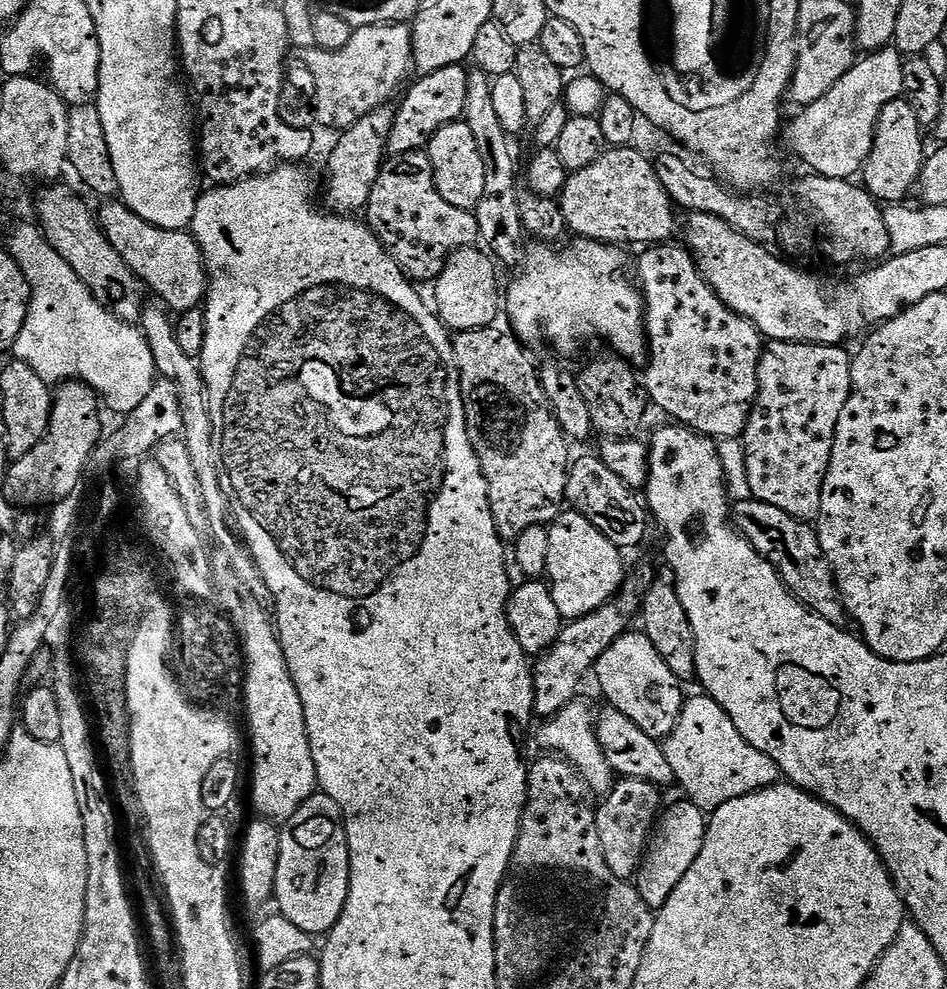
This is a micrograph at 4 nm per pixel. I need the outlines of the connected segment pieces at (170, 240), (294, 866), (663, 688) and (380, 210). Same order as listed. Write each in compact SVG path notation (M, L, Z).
M104 202L101 204L104 205L101 206L100 212L98 208L99 226L106 234L110 246L114 246L114 250L118 250L118 254L122 254L122 262L126 262L126 266L130 266L137 281L147 291L149 288L157 296L153 297L173 313L179 314L188 312L192 308L200 308L208 291L208 273L204 266L204 256L200 252L198 242L191 231L160 229L158 226L146 222L146 218L138 218L138 214L134 214L134 210L127 208L123 202Z
M313 794L304 805L297 810L288 819L288 821L280 828L280 849L278 850L278 870L276 871L276 890L274 893L274 904L277 904L279 915L286 917L290 922L294 922L294 926L298 926L298 930L308 933L309 936L316 938L318 934L327 934L332 931L332 927L338 922L338 918L342 914L342 910L346 906L346 898L348 897L348 887L350 886L350 854L348 853L348 839L346 838L346 830L344 829L344 813L338 810L338 806L334 802L334 798L323 794Z
M642 630L623 632L598 658L594 669L596 684L611 707L618 709L638 730L646 730L650 738L663 742L678 726L678 718L684 709L686 693L683 692L682 682L662 662L662 654L654 650L654 642Z
M424 150L407 152L401 156L385 159L384 166L378 174L378 182L374 182L374 190L370 190L366 223L382 242L382 246L388 251L390 258L413 282L421 282L420 280L435 282L454 253L463 248L471 248L480 240L480 227L476 221L475 211L450 206L450 202L446 202L446 198L442 198L442 194L438 194L432 163L427 151Z

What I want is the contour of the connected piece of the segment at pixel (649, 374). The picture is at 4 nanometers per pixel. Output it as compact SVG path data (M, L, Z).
M672 246L645 247L636 264L635 279L644 297L644 326L648 329L649 354L645 372L642 372L647 399L653 405L656 403L672 419L669 421L677 425L691 428L716 442L735 440L743 437L752 404L760 393L758 366L766 351L766 341L752 323L725 306L720 295L700 273L696 259L687 247L668 247Z

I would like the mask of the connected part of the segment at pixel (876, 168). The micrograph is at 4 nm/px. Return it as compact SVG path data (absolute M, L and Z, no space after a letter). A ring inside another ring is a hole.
M901 98L890 102L878 118L874 146L870 150L870 158L864 164L862 173L863 187L868 189L871 196L881 202L887 200L904 200L908 191L917 187L920 171L926 159L922 125L914 114L914 110Z

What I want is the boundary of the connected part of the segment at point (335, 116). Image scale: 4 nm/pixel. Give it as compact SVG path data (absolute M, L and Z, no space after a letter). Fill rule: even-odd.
M405 23L366 25L353 29L348 42L338 50L325 50L312 46L312 58L303 65L303 69L312 76L311 83L315 89L314 119L321 128L349 128L358 120L389 103L394 92L399 88L412 63L412 29Z

